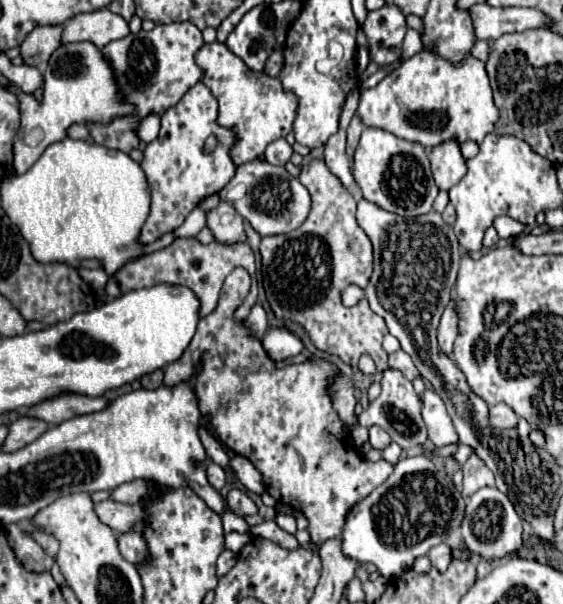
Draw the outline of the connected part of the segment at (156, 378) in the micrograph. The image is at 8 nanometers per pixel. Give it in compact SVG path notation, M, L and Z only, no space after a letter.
M154 370L154 372L150 372L150 374L144 374L142 378L140 378L140 382L142 382L142 386L144 388L158 388L160 384L162 384L162 370Z

